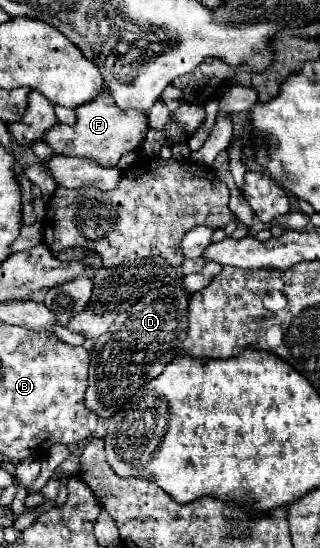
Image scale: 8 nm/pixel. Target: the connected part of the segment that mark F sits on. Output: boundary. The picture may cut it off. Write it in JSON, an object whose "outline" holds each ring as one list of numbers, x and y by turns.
{"outline":[[102,90,92,102,76,108,76,124,56,124,48,130,44,142,48,142,56,154,82,156,100,162,102,166,116,166,118,160,144,144,148,130,148,116,142,110,118,110,108,90]]}

